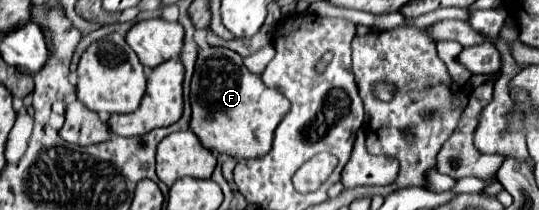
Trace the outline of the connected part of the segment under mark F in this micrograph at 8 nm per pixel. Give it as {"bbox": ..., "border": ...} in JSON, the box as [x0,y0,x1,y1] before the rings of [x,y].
{"bbox":[189,46,289,160],"border":[[[211,46],[199,50],[191,80],[189,128],[207,150],[235,160],[265,156],[265,152],[271,150],[273,132],[289,108],[289,100],[275,88],[265,86],[261,76],[249,72],[237,52]]]}

